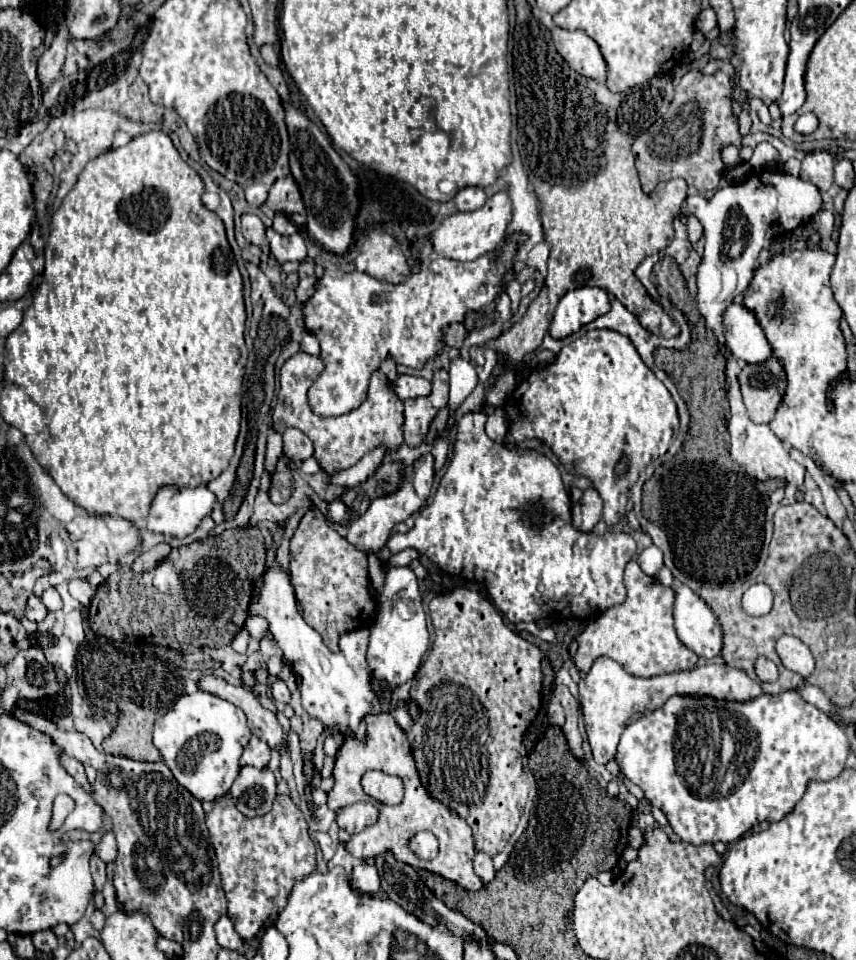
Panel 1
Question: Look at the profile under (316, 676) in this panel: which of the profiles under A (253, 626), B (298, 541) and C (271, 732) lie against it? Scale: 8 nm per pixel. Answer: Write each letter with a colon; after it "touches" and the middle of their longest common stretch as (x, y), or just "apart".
A: touches (261, 617)
B: touches (310, 625)
C: apart

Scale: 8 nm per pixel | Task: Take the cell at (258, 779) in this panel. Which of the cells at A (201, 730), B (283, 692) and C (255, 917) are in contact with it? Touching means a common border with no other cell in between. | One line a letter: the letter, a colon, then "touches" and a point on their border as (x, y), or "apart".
A: touches (234, 780)
B: apart
C: touches (247, 815)

